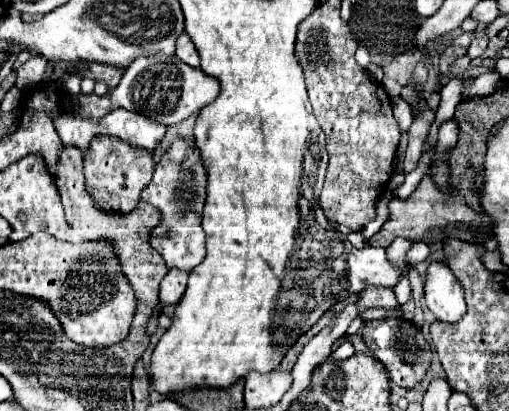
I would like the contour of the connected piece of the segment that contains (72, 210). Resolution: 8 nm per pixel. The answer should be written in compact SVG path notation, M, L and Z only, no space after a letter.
M62 146L58 162L56 162L56 176L58 176L58 190L60 190L60 198L64 204L64 218L70 226L72 232L76 232L82 240L110 240L124 274L128 276L128 280L132 282L132 288L136 292L136 300L138 300L138 310L136 310L136 318L132 322L132 336L126 338L120 346L114 346L114 366L126 366L126 370L118 370L114 376L130 376L134 370L136 360L142 358L142 354L148 348L150 336L148 336L148 320L158 304L158 286L162 282L162 278L168 272L168 266L164 262L164 258L160 258L160 254L148 244L152 230L160 224L160 210L156 210L152 204L148 202L140 202L136 206L136 210L132 210L132 214L128 216L120 216L120 214L102 214L102 210L96 210L96 206L92 204L92 198L86 192L84 186L84 174L82 174L82 150L76 146Z

